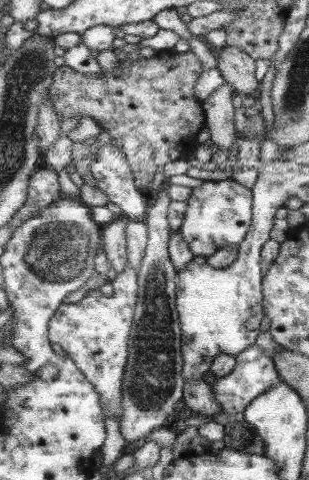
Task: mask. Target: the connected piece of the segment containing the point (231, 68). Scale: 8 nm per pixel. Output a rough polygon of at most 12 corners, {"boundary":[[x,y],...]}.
{"boundary":[[226,45],[217,68],[239,95],[256,97],[256,60]]}

